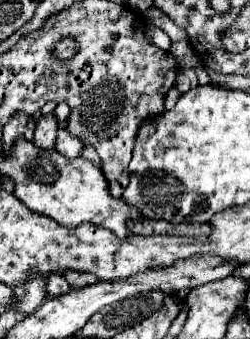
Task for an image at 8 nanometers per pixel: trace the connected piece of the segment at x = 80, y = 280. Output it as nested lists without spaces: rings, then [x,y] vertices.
[[[67,271],[65,273],[65,279],[69,281],[69,285],[75,289],[79,289],[79,287],[85,287],[85,285],[93,285],[97,279],[95,277],[91,277],[89,273],[77,273],[77,271]]]

